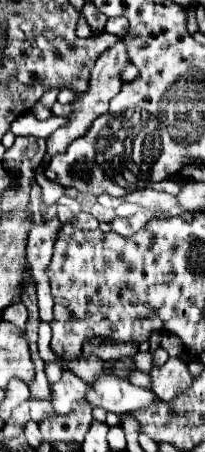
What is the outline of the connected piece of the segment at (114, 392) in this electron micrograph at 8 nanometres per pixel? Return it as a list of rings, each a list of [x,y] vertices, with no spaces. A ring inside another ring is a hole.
[[[116,375],[98,377],[90,385],[86,397],[92,405],[104,407],[112,413],[148,409],[152,403],[160,401],[160,397],[152,389],[136,387],[136,385],[132,385],[126,379],[120,379]]]

